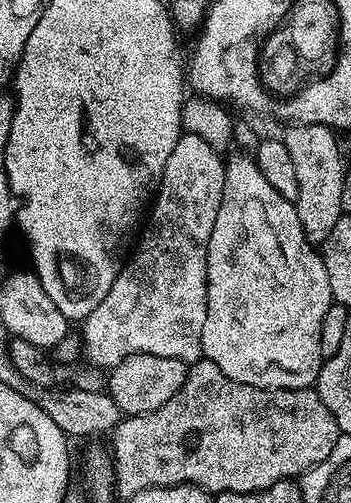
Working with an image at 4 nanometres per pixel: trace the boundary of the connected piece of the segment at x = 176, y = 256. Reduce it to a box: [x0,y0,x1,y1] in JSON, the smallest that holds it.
[79,133,225,369]

